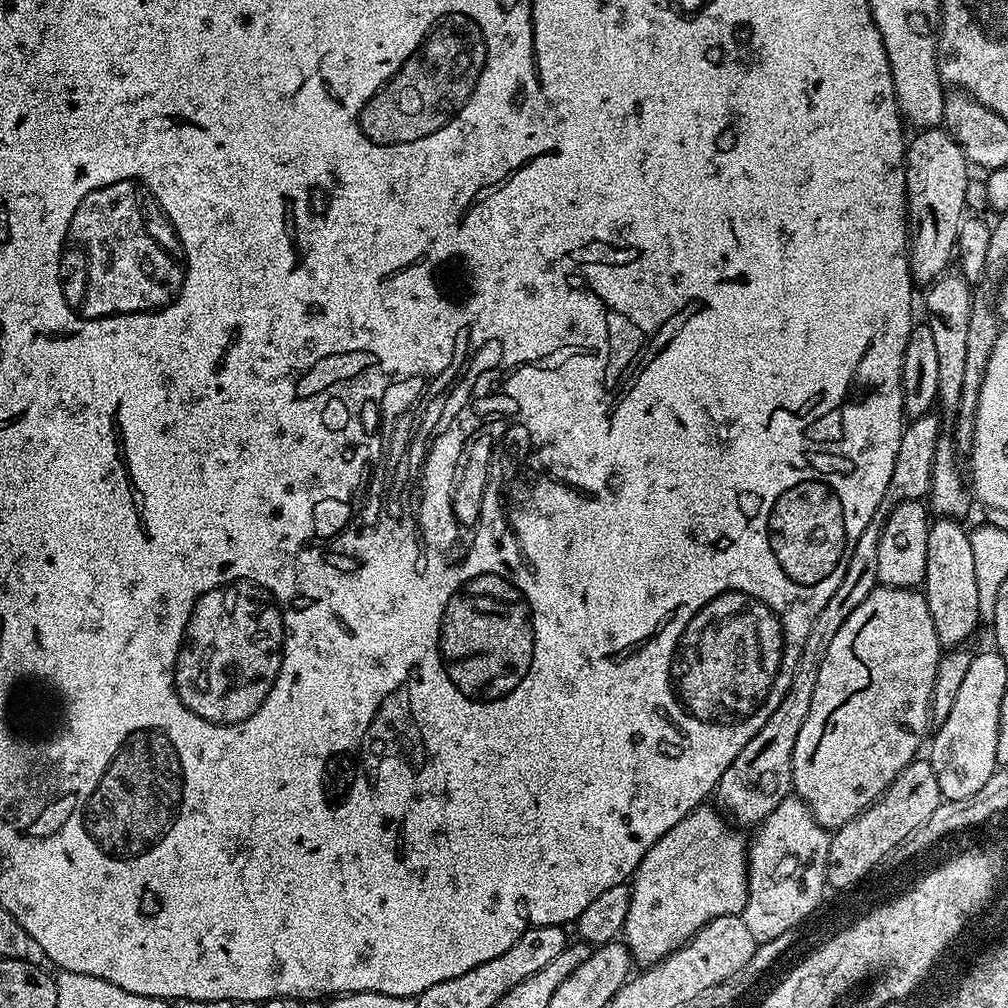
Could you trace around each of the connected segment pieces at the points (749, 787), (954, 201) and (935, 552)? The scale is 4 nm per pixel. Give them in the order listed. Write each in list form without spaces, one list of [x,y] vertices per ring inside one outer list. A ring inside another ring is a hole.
[[[936,414],[917,416],[907,421],[902,442],[898,442],[898,458],[894,458],[894,474],[890,474],[890,486],[882,498],[882,502],[874,510],[874,518],[862,530],[858,542],[854,545],[854,554],[850,554],[850,563],[846,565],[846,574],[842,574],[842,582],[834,589],[834,595],[826,606],[822,606],[822,614],[814,618],[814,626],[810,626],[810,635],[806,638],[806,646],[802,646],[802,658],[798,658],[798,666],[794,670],[794,678],[790,682],[790,690],[786,690],[786,698],[778,702],[778,710],[766,718],[766,726],[738,750],[738,758],[730,762],[726,774],[716,783],[715,799],[720,799],[719,807],[725,813],[732,812],[731,819],[737,825],[759,825],[793,791],[792,759],[794,758],[794,742],[798,742],[798,730],[802,730],[802,722],[806,722],[806,714],[810,714],[810,702],[814,698],[814,685],[818,683],[818,670],[822,666],[822,658],[826,658],[826,650],[830,641],[837,636],[842,622],[870,598],[870,594],[880,584],[878,578],[878,538],[882,534],[882,526],[888,521],[888,514],[907,500],[923,501],[928,494],[930,474],[934,470],[934,450],[942,435],[941,417]]]
[[[943,127],[925,128],[915,133],[916,137],[909,139],[906,144],[904,153],[904,169],[906,170],[906,198],[908,199],[908,261],[912,267],[912,279],[917,285],[927,286],[932,281],[937,280],[940,276],[945,275],[948,263],[953,263],[954,249],[956,239],[958,238],[958,230],[960,229],[961,220],[965,219],[964,203],[968,200],[968,168],[970,169],[970,161],[964,156],[964,151],[958,146],[958,142],[948,135]]]
[[[939,517],[929,525],[926,574],[922,585],[930,618],[934,618],[934,630],[941,645],[948,650],[967,645],[976,627],[982,624],[978,606],[978,582],[974,579],[974,554],[970,551],[970,534],[959,524],[957,519]]]

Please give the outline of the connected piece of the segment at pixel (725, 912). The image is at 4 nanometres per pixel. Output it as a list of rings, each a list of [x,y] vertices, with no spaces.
[[[708,802],[698,805],[693,812],[686,814],[686,818],[682,818],[682,822],[678,822],[678,826],[674,826],[666,834],[662,834],[662,838],[658,838],[658,842],[654,842],[654,846],[650,846],[650,850],[646,850],[642,862],[636,867],[636,871],[631,877],[630,887],[632,889],[632,897],[630,898],[630,914],[626,914],[622,939],[628,945],[628,948],[632,952],[633,961],[637,965],[651,966],[657,964],[659,960],[665,960],[671,952],[676,952],[684,944],[687,944],[693,936],[698,934],[698,930],[702,930],[702,926],[706,926],[714,918],[718,918],[719,916],[738,916],[743,913],[746,906],[746,898],[748,897],[748,850],[750,844],[746,836],[744,840],[743,834],[740,833],[743,831],[739,827],[729,823],[715,807],[712,809],[710,805],[711,803]]]

